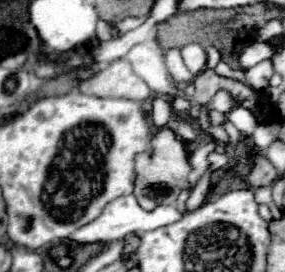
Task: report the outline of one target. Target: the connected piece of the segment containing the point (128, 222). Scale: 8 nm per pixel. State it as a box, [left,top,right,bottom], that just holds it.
[69,194,181,244]

